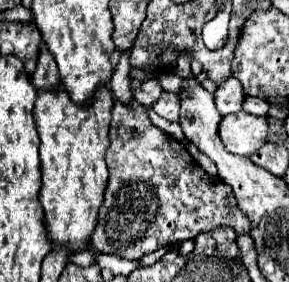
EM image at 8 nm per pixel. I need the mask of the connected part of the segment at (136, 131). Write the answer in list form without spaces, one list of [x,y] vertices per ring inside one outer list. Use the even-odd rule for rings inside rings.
[[[120,102],[112,106],[110,124],[110,148],[106,152],[106,164],[110,168],[108,186],[104,192],[104,204],[100,208],[96,230],[90,238],[92,246],[104,254],[114,254],[128,260],[138,260],[142,254],[154,252],[156,248],[170,246],[172,242],[184,242],[196,238],[198,232],[208,232],[218,226],[232,226],[236,234],[250,232],[250,220],[238,208],[232,190],[220,182],[220,178],[208,176],[200,164],[190,156],[188,148],[174,140],[164,130],[156,128],[148,118],[148,108],[138,102]]]

